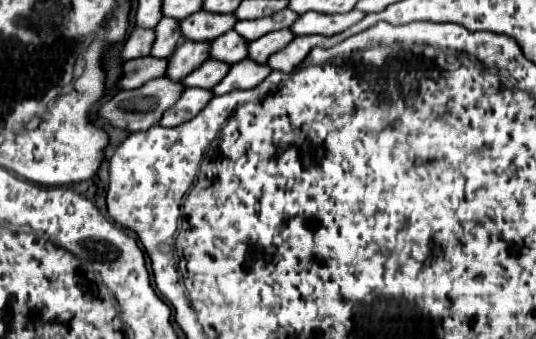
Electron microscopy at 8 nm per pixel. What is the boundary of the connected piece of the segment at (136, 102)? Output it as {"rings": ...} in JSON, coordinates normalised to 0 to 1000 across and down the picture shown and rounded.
{"rings":[[[295,227],[295,233],[284,233],[284,239],[269,245],[265,257],[250,263],[250,268],[224,268],[220,280],[201,292],[187,316],[183,339],[194,357],[201,357],[209,375],[224,375],[224,381],[239,381],[239,386],[272,386],[299,357],[302,333],[328,304],[328,292],[336,286],[340,268],[343,268],[340,245],[325,245],[317,233]]]}

